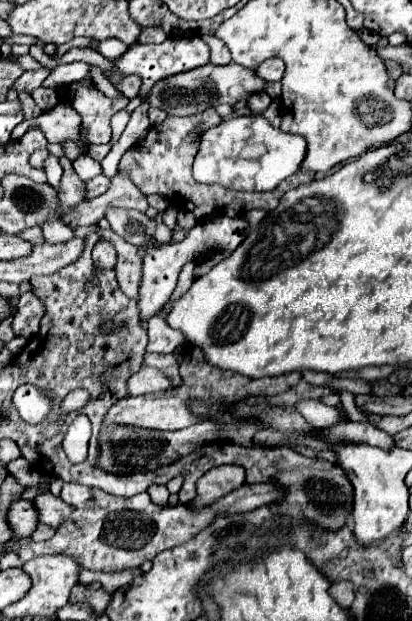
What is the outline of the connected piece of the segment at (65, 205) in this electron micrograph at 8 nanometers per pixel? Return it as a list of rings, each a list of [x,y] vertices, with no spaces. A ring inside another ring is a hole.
[[[62,157],[59,159],[60,165],[64,168],[62,180],[60,180],[60,190],[58,190],[58,200],[60,200],[60,212],[72,210],[76,204],[82,202],[84,196],[84,182],[78,178],[74,172],[71,161]]]

